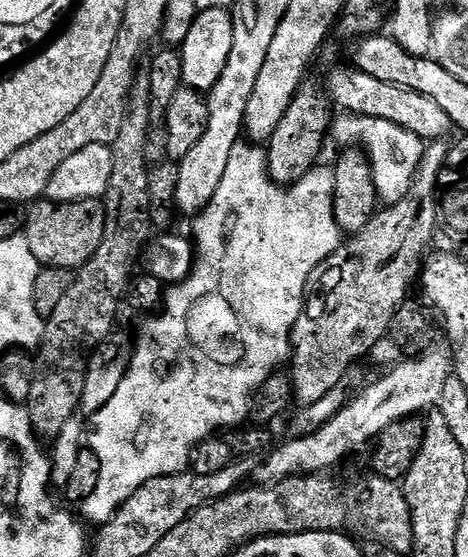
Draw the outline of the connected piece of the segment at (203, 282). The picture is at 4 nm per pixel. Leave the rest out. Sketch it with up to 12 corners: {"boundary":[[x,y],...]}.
{"boundary":[[238,143],[87,447],[112,515],[249,419],[335,256],[331,167]]}

